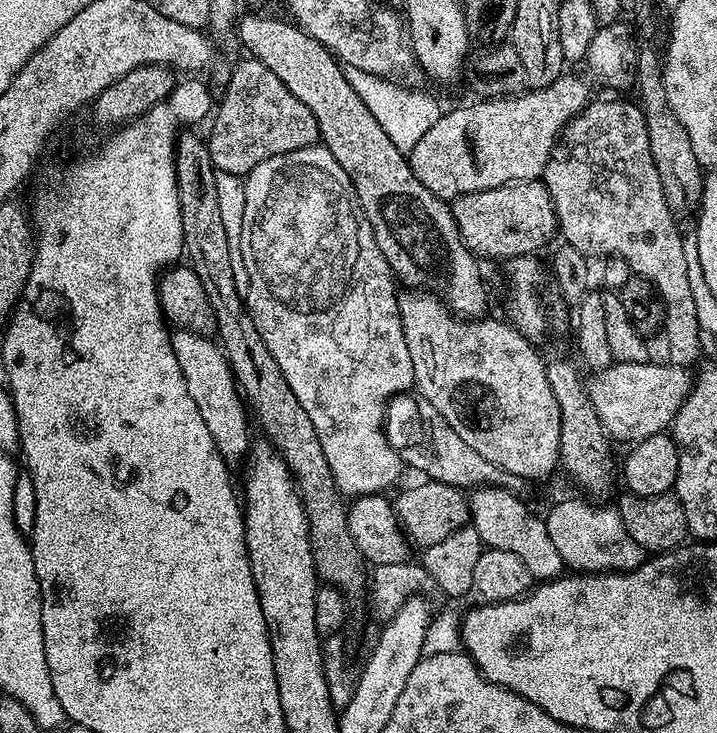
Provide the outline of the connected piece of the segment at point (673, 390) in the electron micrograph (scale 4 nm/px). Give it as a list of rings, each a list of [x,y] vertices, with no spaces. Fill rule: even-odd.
[[[612,363],[609,368],[595,373],[586,387],[590,402],[597,411],[598,418],[613,441],[645,440],[654,434],[665,431],[676,419],[682,402],[688,397],[694,383],[694,376],[687,367],[675,363],[652,364]]]

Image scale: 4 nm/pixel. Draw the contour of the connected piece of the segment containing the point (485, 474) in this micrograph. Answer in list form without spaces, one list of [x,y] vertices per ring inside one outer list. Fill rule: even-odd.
[[[422,402],[424,414],[430,418],[430,443],[413,446],[401,451],[401,460],[411,470],[422,473],[423,477],[443,484],[454,485],[461,490],[472,490],[481,486],[497,483],[501,479],[501,472],[493,463],[487,462],[476,450],[471,449],[463,441],[446,418],[431,406],[430,402]]]

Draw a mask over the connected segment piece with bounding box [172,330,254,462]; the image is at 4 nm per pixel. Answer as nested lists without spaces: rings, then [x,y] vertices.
[[[183,330],[172,332],[172,345],[178,366],[182,366],[182,378],[186,378],[186,390],[190,390],[190,398],[194,398],[194,403],[198,405],[198,414],[202,414],[202,422],[206,422],[206,430],[210,430],[214,446],[218,446],[225,461],[243,461],[249,455],[254,435],[248,429],[250,412],[246,400],[232,367],[224,357],[224,349],[215,339]]]

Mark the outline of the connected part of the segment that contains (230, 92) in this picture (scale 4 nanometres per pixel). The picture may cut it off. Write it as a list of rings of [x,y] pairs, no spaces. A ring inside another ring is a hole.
[[[252,57],[244,58],[244,61],[237,64],[211,124],[212,130],[208,133],[207,141],[211,161],[214,162],[217,172],[234,174],[241,178],[247,177],[248,172],[254,170],[254,166],[258,166],[258,162],[266,162],[278,154],[311,148],[320,140],[320,127],[314,114],[310,112],[310,106],[306,106],[306,102],[300,102],[294,94],[290,94],[290,90],[282,86],[282,78],[278,78],[274,70]]]

